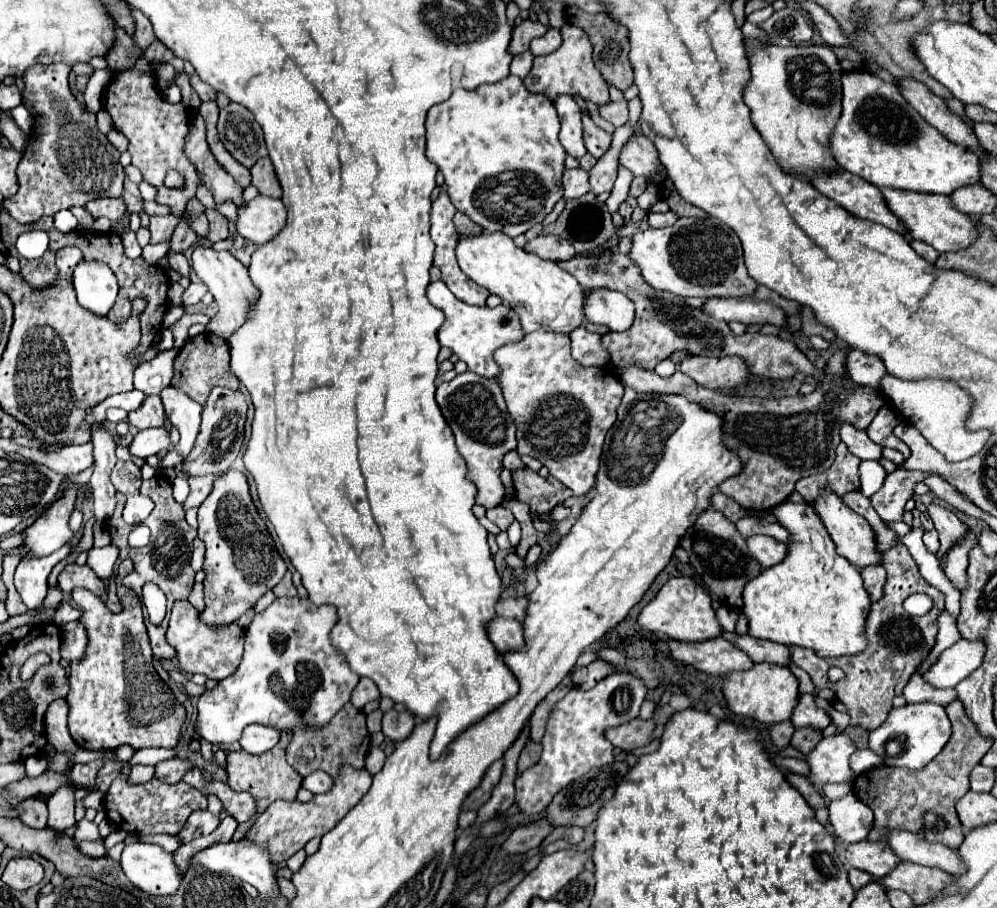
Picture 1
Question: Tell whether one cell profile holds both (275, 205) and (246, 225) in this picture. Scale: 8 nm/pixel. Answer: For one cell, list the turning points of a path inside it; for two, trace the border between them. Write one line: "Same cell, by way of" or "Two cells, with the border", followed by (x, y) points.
Same cell, by way of (257, 210)

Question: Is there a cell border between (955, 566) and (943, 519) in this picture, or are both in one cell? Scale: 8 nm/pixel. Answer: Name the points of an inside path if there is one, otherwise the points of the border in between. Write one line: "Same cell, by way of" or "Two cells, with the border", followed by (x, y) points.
Two cells, with the border (943, 568), (945, 568), (945, 560), (950, 551), (964, 540), (968, 531)

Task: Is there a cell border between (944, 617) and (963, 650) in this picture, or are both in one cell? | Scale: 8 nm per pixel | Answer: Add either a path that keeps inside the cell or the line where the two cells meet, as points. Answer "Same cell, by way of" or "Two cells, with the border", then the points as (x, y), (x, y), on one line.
Two cells, with the border (921, 675), (924, 671), (928, 671), (938, 660), (942, 651), (945, 651), (962, 638)

